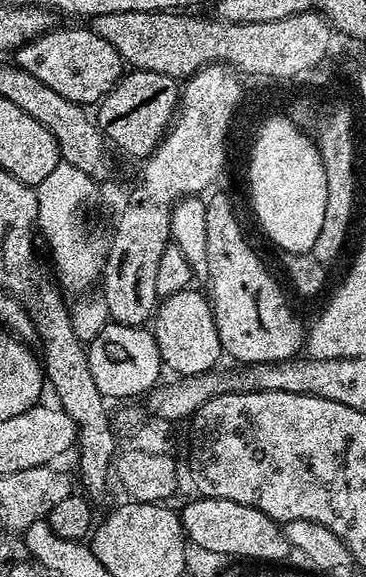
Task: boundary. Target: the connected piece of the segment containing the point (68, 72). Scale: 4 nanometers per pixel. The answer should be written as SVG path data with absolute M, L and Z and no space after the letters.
M55 27L17 49L16 56L18 67L28 70L32 78L40 78L40 82L44 82L44 86L52 86L56 94L64 94L64 98L83 106L97 105L113 91L124 75L120 53L89 27Z

